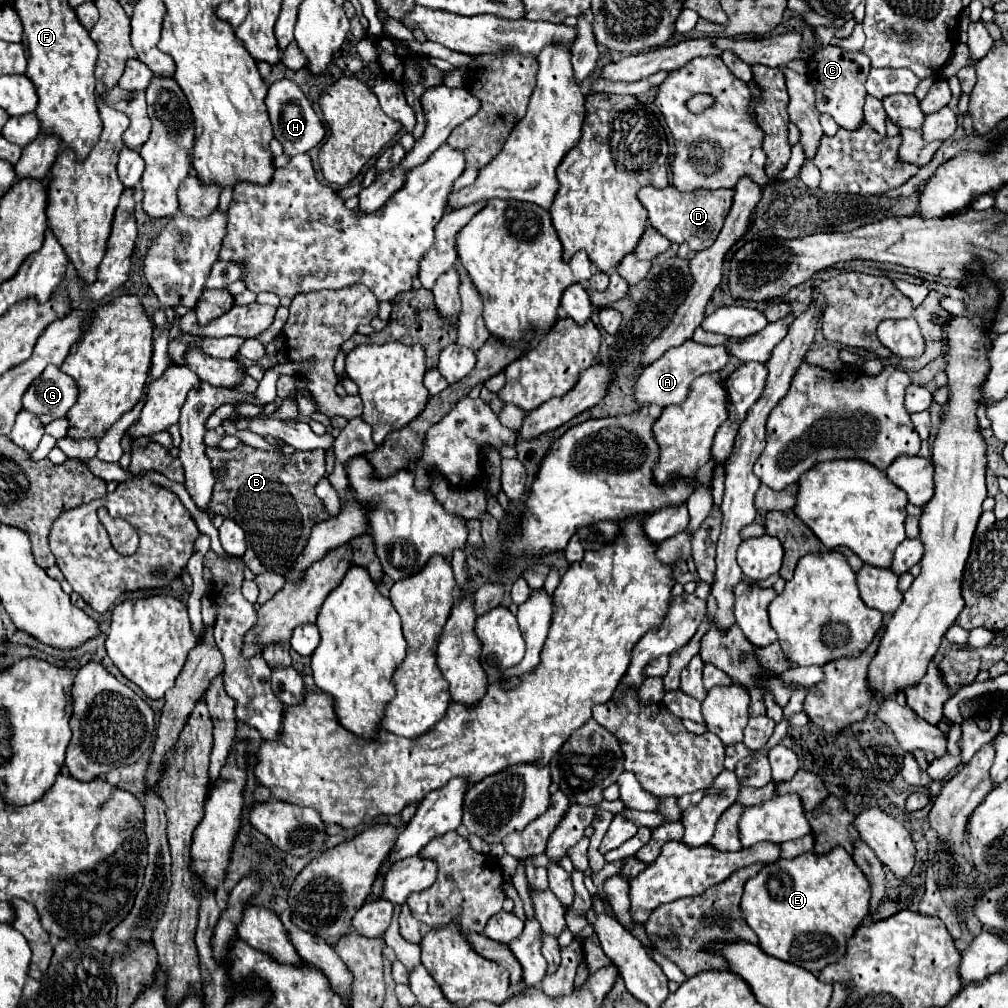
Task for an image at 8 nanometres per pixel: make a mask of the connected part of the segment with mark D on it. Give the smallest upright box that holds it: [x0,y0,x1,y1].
[638,186,732,252]

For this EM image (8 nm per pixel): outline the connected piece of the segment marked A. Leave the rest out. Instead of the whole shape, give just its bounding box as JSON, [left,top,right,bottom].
[634,340,728,406]

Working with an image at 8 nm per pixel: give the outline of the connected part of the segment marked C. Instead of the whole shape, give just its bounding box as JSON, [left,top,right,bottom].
[808,46,870,130]

